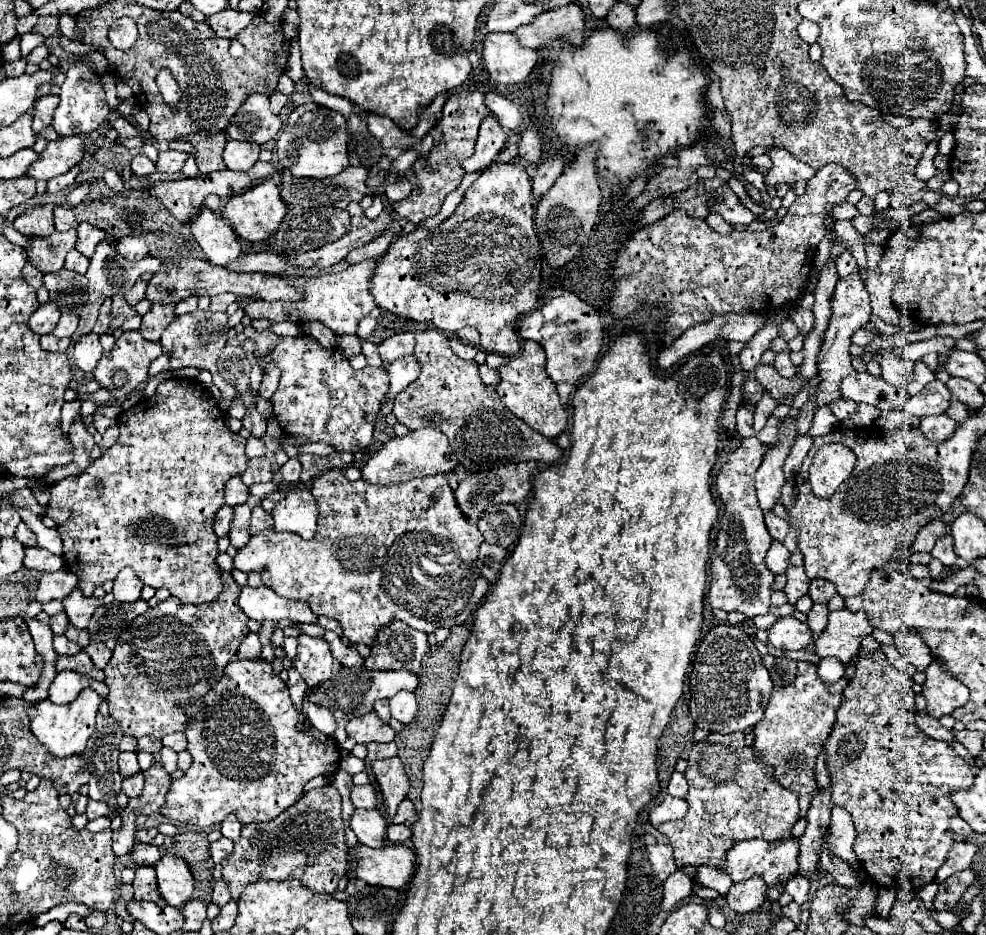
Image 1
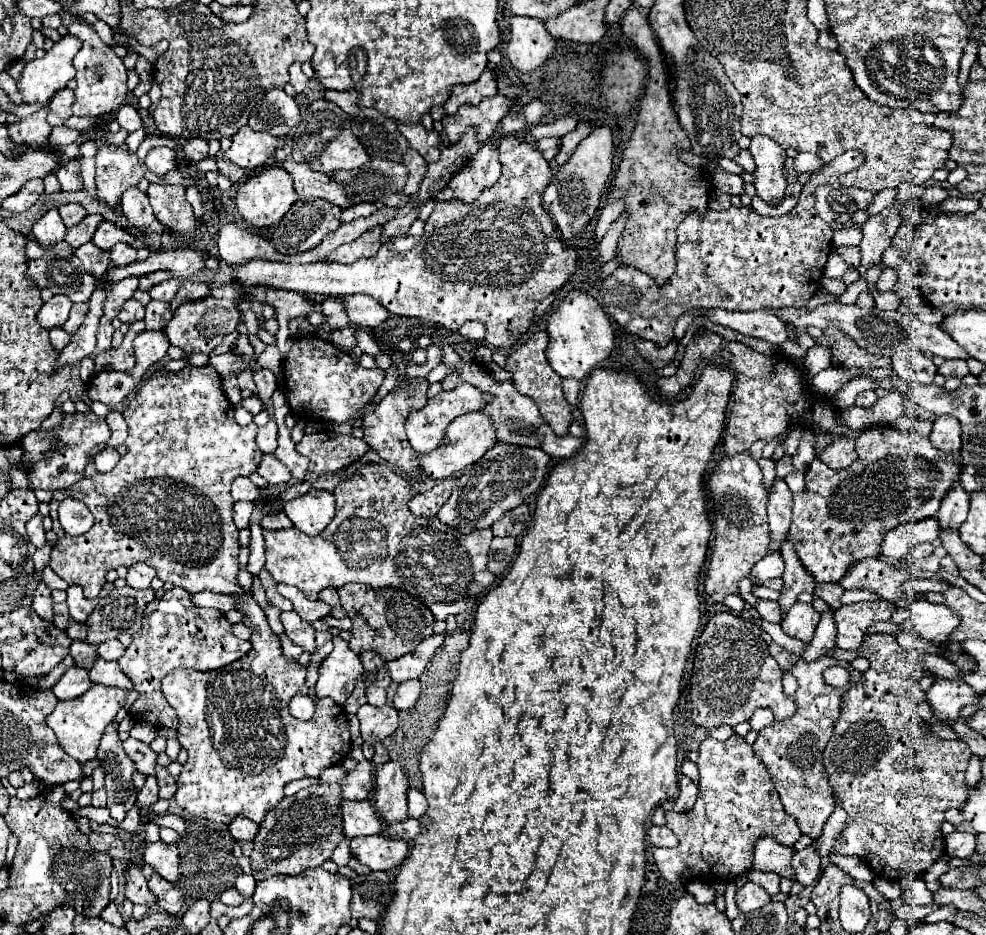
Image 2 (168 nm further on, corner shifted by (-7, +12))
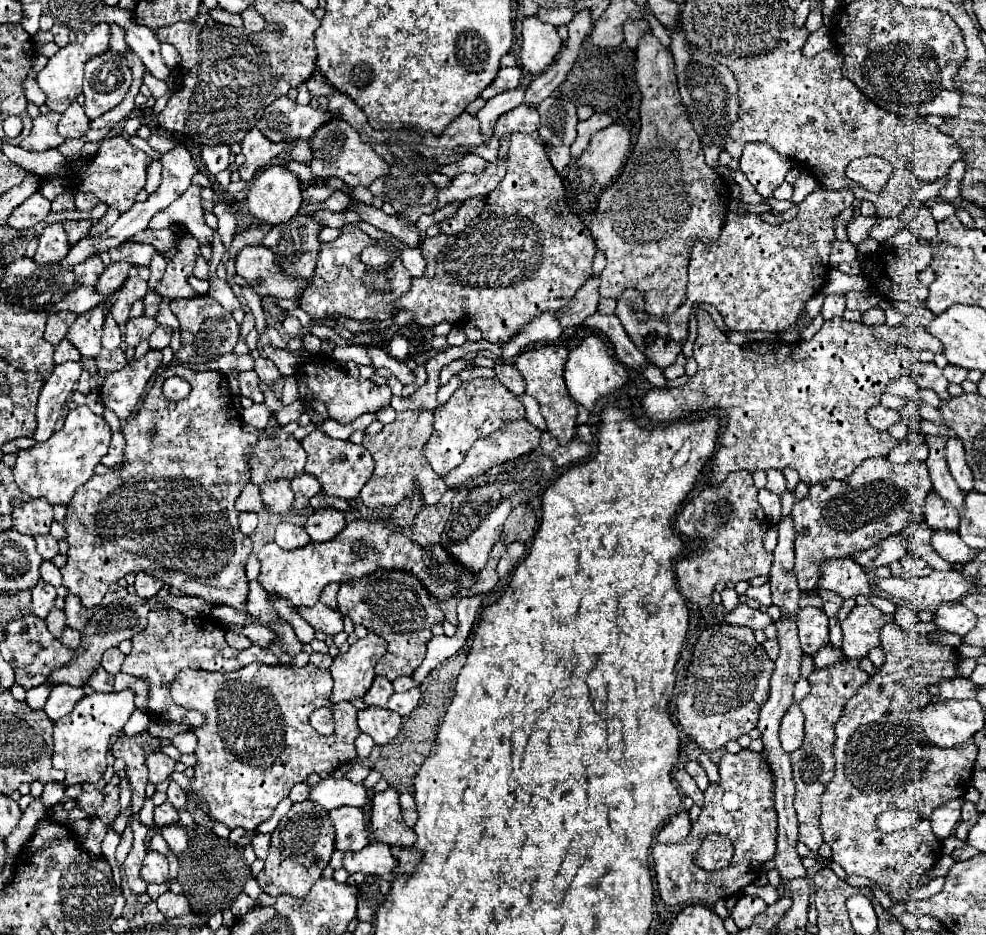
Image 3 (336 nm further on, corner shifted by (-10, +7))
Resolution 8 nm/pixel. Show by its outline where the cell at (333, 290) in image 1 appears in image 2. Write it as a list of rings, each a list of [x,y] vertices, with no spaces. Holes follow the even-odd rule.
[[[327,296],[323,300],[323,310],[325,310],[325,318],[327,318],[327,326],[323,330],[323,336],[329,336],[331,330],[335,330],[335,328],[349,326],[349,316],[345,312],[345,302],[341,298]]]

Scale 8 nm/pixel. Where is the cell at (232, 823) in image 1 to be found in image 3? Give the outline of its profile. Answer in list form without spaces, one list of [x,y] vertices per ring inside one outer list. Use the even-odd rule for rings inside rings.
[[[256,835],[250,843],[252,843],[252,847],[254,847],[256,857],[258,857],[258,859],[266,859],[268,847],[270,847],[270,835]]]

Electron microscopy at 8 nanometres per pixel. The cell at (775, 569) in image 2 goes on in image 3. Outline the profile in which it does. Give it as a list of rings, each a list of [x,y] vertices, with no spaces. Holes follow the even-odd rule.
[[[766,583],[762,587],[750,587],[744,595],[750,597],[750,599],[754,599],[754,601],[758,601],[760,605],[766,605],[766,607],[772,605],[772,599],[770,599],[770,583]]]

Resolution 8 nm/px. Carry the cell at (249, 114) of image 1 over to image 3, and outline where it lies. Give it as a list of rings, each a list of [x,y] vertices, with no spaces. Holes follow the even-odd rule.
[[[280,97],[264,109],[264,115],[256,123],[256,127],[270,141],[290,141],[298,137],[310,139],[318,127],[326,125],[332,119],[336,119],[336,113],[332,111],[302,107],[288,97]]]

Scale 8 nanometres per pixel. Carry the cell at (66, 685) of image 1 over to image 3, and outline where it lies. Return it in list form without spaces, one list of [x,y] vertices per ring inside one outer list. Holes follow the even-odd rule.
[[[58,685],[50,691],[50,697],[44,705],[44,713],[52,723],[56,723],[60,717],[68,715],[74,705],[86,695],[86,689],[74,689],[70,685]]]

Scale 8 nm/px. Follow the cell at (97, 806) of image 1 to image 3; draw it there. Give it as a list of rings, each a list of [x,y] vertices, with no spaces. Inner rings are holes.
[[[92,791],[92,793],[82,793],[76,797],[76,807],[86,811],[90,817],[96,815],[96,809],[104,803],[104,795],[100,791]]]

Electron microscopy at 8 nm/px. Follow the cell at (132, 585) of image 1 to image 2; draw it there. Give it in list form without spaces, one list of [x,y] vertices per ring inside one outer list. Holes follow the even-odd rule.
[[[133,564],[129,566],[129,572],[127,572],[127,586],[131,588],[137,588],[137,590],[145,590],[151,586],[151,580],[155,578],[155,570],[149,566],[149,564]]]

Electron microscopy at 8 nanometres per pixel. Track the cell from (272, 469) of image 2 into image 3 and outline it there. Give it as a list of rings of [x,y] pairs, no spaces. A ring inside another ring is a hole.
[[[270,481],[266,485],[260,485],[262,505],[268,513],[284,515],[292,507],[292,489],[290,481]]]

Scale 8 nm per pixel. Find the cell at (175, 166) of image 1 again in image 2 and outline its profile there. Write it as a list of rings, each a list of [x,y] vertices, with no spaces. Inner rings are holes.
[[[191,138],[191,140],[187,140],[183,144],[181,150],[183,150],[185,158],[191,160],[191,162],[203,160],[203,158],[207,158],[207,140],[203,140],[203,138]]]

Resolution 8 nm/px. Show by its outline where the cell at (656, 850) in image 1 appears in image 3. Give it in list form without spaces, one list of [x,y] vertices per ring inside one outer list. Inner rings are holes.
[[[682,811],[660,829],[656,841],[658,843],[680,843],[690,833],[690,827],[692,827],[692,821],[688,817],[688,811]]]

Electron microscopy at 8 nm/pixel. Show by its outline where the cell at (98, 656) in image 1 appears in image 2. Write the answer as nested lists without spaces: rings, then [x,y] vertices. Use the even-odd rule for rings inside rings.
[[[117,638],[105,640],[99,644],[99,656],[105,660],[119,660],[123,656],[123,652],[125,652],[125,646]]]

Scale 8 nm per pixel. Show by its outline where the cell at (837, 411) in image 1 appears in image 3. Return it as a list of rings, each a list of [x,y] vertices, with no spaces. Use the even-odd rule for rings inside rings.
[[[878,405],[878,407],[868,409],[868,421],[878,431],[888,431],[888,427],[900,423],[900,415],[898,415],[898,411],[892,411],[892,409]]]

